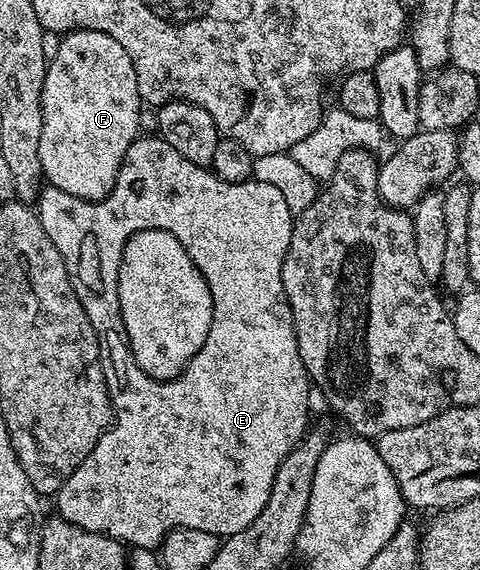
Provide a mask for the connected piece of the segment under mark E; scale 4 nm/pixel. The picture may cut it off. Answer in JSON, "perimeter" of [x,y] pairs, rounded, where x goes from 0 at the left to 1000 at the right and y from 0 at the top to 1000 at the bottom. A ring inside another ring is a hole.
{"perimeter":[[[296,237],[275,251],[275,258],[267,258],[242,321],[215,353],[177,353],[158,342],[142,342],[142,335],[125,335],[115,325],[98,323],[79,340],[75,372],[92,405],[100,405],[100,419],[108,419],[108,426],[117,426],[117,440],[125,440],[125,447],[133,454],[150,504],[158,511],[192,574],[204,582],[208,632],[221,660],[221,677],[229,688],[233,712],[229,751],[204,772],[200,784],[192,784],[192,791],[179,800],[175,812],[167,812],[167,819],[158,819],[158,826],[133,847],[133,854],[121,860],[117,867],[119,898],[135,914],[175,932],[215,935],[219,942],[238,942],[265,958],[315,967],[327,965],[340,946],[360,928],[433,932],[458,946],[492,939],[492,932],[508,932],[508,925],[523,921],[533,911],[533,904],[542,904],[542,896],[550,896],[583,812],[629,775],[629,768],[638,765],[642,747],[648,744],[644,739],[650,670],[646,654],[633,644],[633,630],[625,630],[625,609],[617,595],[608,539],[600,532],[600,518],[592,511],[592,489],[588,488],[588,456],[600,447],[600,426],[608,426],[617,379],[600,363],[600,356],[592,356],[592,342],[583,342],[583,335],[575,335],[575,328],[567,328],[567,321],[542,321],[527,314],[500,321],[475,321],[452,311],[431,291],[410,289],[383,279],[383,272],[375,272],[375,265],[367,265],[367,258],[358,258],[335,240]],[[302,402],[354,407],[375,423],[383,440],[398,451],[400,461],[431,493],[446,533],[440,577],[433,581],[433,591],[425,596],[425,605],[417,609],[415,619],[392,635],[388,647],[360,668],[327,668],[313,663],[285,642],[277,630],[277,616],[265,598],[258,560],[252,558],[244,496],[254,442],[260,440],[263,423],[279,409],[296,407]]]}

